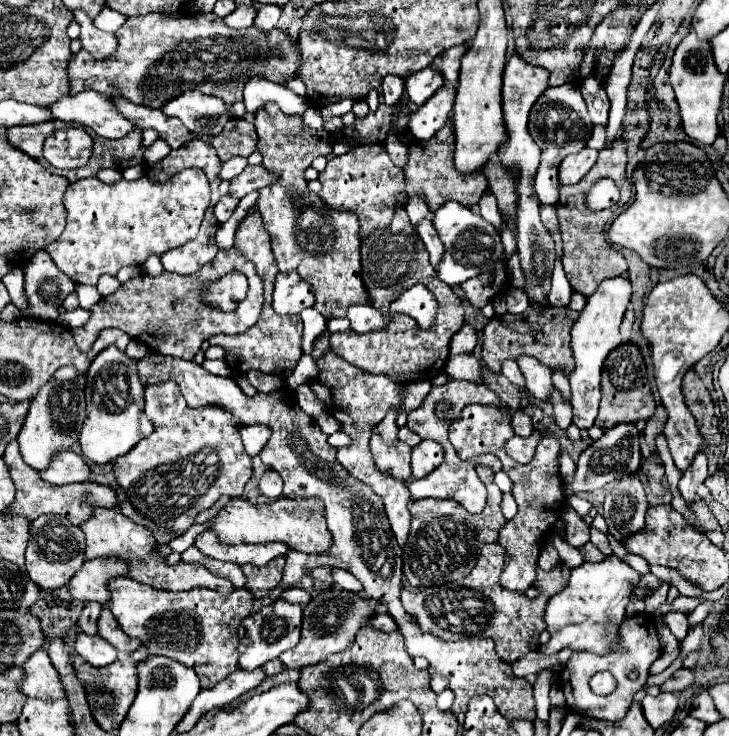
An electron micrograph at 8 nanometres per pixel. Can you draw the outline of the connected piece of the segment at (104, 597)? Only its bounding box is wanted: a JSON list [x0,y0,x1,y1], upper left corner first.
[68,559,126,603]

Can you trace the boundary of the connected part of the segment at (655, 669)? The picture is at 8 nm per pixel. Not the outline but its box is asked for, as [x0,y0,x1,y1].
[650,641,682,675]

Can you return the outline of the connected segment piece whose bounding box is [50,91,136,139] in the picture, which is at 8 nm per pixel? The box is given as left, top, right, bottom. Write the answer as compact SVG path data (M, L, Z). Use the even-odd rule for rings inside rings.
M82 91L78 95L62 97L58 103L50 105L54 119L66 123L80 123L84 127L94 129L100 137L106 139L120 139L122 135L136 129L118 109L114 103L96 91Z

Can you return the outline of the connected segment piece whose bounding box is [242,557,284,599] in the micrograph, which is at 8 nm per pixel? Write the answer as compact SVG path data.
M276 557L264 567L254 567L254 565L242 565L242 571L248 579L248 589L254 591L254 597L260 599L268 591L276 589L282 581L282 569L284 569L284 557Z

